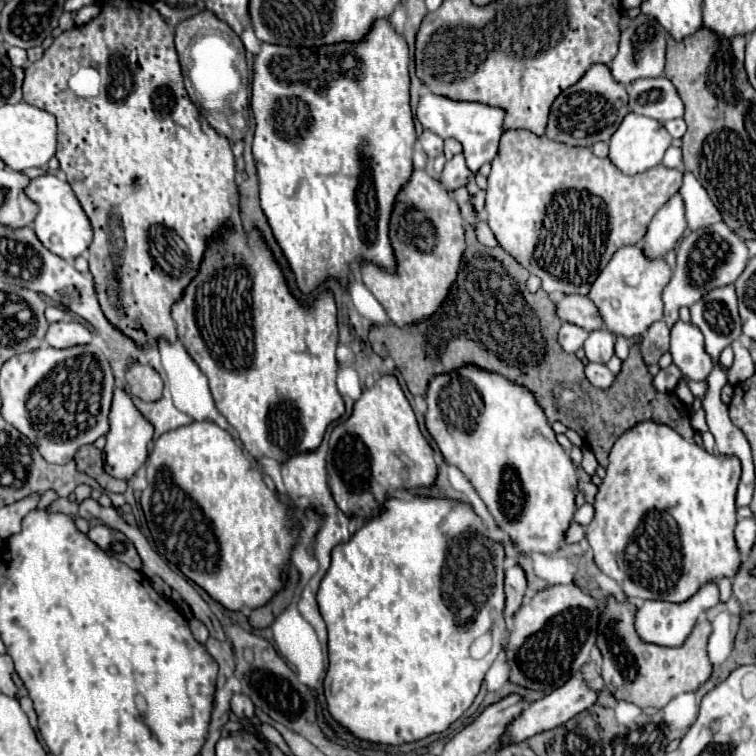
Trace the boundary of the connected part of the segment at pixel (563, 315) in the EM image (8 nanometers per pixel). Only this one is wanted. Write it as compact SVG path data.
M566 295L558 301L558 317L562 321L574 323L586 331L604 329L604 321L596 309L596 305L590 301L590 297L582 295Z

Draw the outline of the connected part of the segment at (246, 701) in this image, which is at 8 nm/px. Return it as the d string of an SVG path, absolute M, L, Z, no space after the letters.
M238 693L232 697L230 701L230 707L232 707L232 713L236 717L252 717L254 715L254 703L250 701L250 697Z

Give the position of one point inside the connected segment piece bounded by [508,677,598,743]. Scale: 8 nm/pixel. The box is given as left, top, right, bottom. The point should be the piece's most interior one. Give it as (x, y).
(574, 696)

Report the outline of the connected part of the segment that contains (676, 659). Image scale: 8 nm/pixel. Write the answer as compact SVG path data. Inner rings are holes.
M604 595L604 605L598 621L596 645L602 653L602 679L616 699L632 701L640 709L662 709L670 699L684 691L696 691L712 673L712 663L706 655L706 643L712 631L708 619L696 623L688 639L680 647L662 647L646 643L634 629L636 607L630 601L618 601L614 595Z

